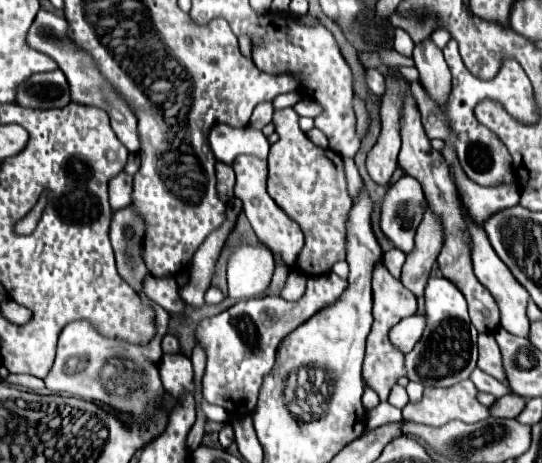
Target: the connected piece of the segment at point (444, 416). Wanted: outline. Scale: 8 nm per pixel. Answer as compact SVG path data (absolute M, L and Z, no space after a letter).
M462 380L450 388L424 388L424 396L416 404L406 404L404 420L426 426L444 426L450 420L480 422L490 416L490 410L476 400L476 386Z

